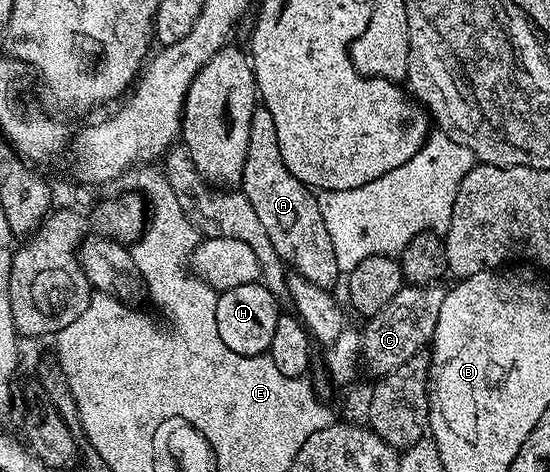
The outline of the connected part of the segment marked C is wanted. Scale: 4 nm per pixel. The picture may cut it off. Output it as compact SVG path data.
M440 284L405 286L394 298L362 328L362 360L375 374L383 374L398 366L415 361L421 355L420 347L431 345L432 334L438 322L438 310L442 310L445 289Z

